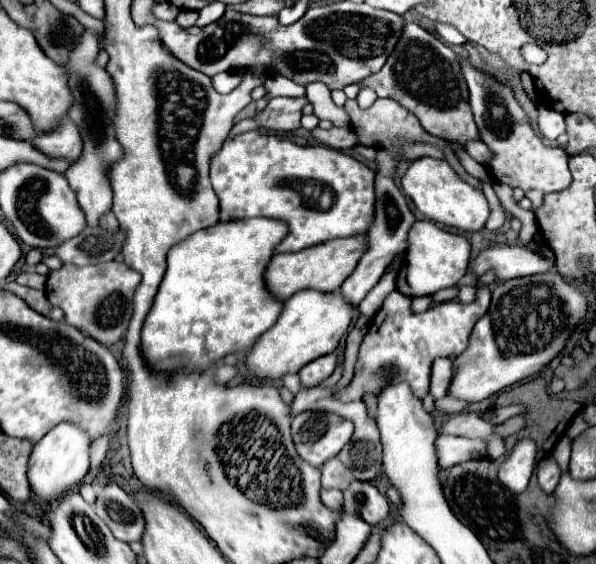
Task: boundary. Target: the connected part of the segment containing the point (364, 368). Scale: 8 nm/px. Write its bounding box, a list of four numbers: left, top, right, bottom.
[341,287,491,401]

